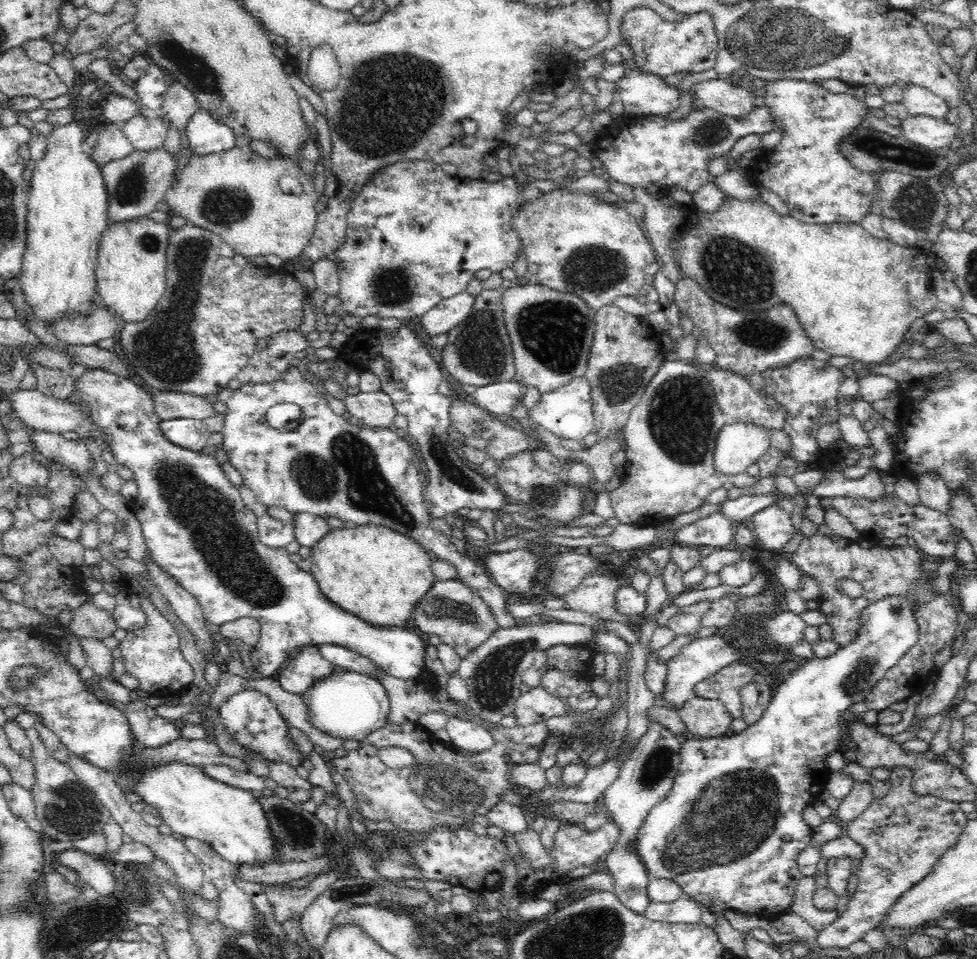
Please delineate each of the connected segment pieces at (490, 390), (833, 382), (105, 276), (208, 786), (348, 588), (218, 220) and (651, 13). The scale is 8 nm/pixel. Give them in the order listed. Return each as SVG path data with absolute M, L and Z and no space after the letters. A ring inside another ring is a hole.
M515 381L496 382L478 387L473 396L476 405L501 418L508 416L518 401L522 401L524 386Z
M804 358L781 368L766 370L761 376L765 381L764 392L786 409L786 420L782 430L791 438L791 449L787 456L803 463L816 457L821 465L844 457L834 453L831 448L822 451L816 442L818 428L828 422L837 422L840 418L840 411L836 407L841 398L838 390L846 376L838 368L834 368L828 361Z
M148 215L138 217L120 224L109 224L100 236L97 268L95 278L97 293L100 301L112 312L120 315L124 322L140 322L144 320L160 302L164 295L167 281L165 280L167 266L167 249L169 246L171 230L168 224L154 222Z
M171 762L170 766L158 766L156 770L146 770L134 784L136 793L143 802L151 804L158 810L163 822L170 826L175 838L196 838L206 842L224 861L235 864L262 865L276 860L276 841L272 837L268 819L264 814L263 806L254 797L254 793L240 788L227 786L224 782L218 782L204 773L200 766L190 766L180 762Z
M356 525L347 528L331 528L311 546L311 574L317 580L320 592L341 609L362 620L380 627L402 627L411 618L420 598L430 590L436 580L431 564L433 557L418 541L388 526Z
M236 145L217 153L192 155L172 186L166 190L163 200L169 210L182 216L187 224L218 234L236 254L244 257L276 255L286 263L298 258L310 243L319 215L314 209L319 196L312 179L294 161L282 156L262 157L248 145ZM282 176L299 180L302 192L298 195L283 192L278 183Z
M638 7L633 8L624 15L621 25L622 41L628 41L632 47L632 59L636 63L636 68L662 78L684 73L701 73L703 70L715 68L717 61L717 30L714 27L712 16L707 12L696 12L689 15L689 18L682 22L668 22L664 20L656 11L651 8Z

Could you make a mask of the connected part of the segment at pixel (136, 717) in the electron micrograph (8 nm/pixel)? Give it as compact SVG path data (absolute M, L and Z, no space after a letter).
M137 699L124 706L123 712L135 742L142 748L161 748L183 738L172 721L162 718L154 707Z

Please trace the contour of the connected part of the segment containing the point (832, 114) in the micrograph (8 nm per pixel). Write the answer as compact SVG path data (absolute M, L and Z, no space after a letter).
M780 79L768 81L764 86L766 97L764 106L772 113L774 129L781 131L780 142L772 152L763 151L753 160L753 167L748 171L750 181L754 186L764 186L776 192L789 208L789 214L805 224L832 225L858 224L862 218L870 214L872 200L876 198L877 177L874 173L862 172L856 168L841 152L839 144L843 138L849 137L860 124L869 108L862 98L848 93L833 93L818 85L816 82L792 81Z

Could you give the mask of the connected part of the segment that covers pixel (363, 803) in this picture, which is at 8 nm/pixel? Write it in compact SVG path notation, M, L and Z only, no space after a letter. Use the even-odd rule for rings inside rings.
M406 722L386 724L380 730L374 730L357 750L348 751L341 758L334 758L333 763L336 771L352 788L363 818L372 822L382 822L388 818L398 828L423 833L436 825L450 825L454 828L470 825L474 816L485 815L500 801L499 796L506 790L512 790L511 763L507 757L510 747L503 742L496 742L490 750L466 757L458 754L452 746L438 742L434 734L424 730L420 722ZM382 748L404 748L415 757L415 764L409 768L390 769L378 757L378 750Z

